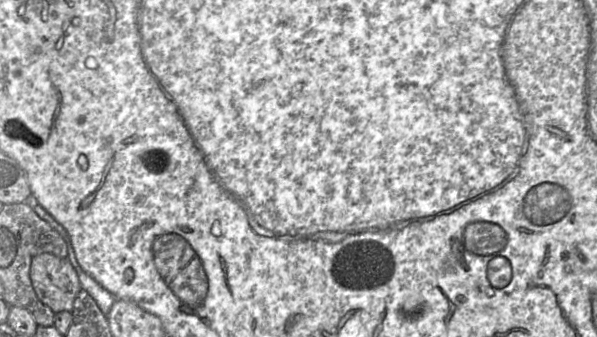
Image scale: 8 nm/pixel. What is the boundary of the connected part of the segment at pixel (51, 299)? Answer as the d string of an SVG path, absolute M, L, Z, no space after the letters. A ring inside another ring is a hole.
M41 253L32 258L30 279L38 299L55 314L71 312L82 289L69 258L51 253Z

